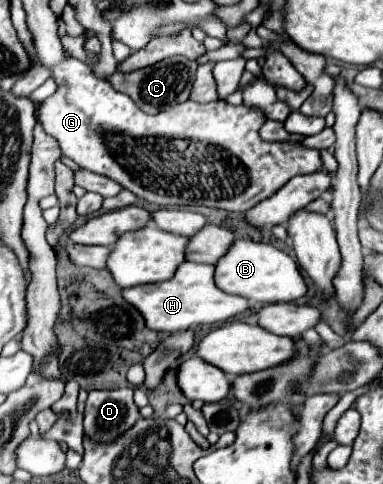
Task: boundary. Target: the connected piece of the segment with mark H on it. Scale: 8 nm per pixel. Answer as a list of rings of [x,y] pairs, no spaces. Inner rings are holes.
[[[183,262],[171,280],[127,288],[127,290],[123,290],[123,298],[143,314],[143,318],[151,330],[171,332],[171,334],[189,330],[189,328],[195,328],[201,324],[221,324],[229,318],[235,318],[235,316],[247,312],[251,308],[249,300],[243,296],[223,292],[215,284],[213,274],[215,274],[215,268],[209,264]]]

